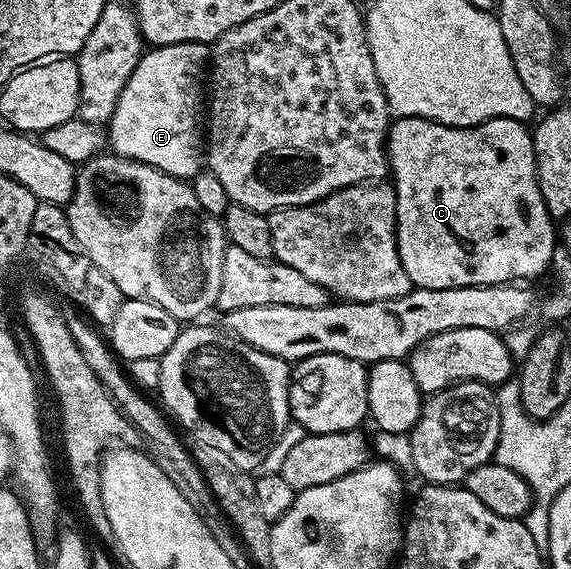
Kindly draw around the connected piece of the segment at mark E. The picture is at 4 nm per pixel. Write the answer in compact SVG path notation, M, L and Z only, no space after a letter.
M204 42L156 46L143 53L108 123L108 146L117 157L155 166L183 180L192 180L200 173L204 166L204 130L198 127L198 121L204 118L202 81L208 78L211 53Z

